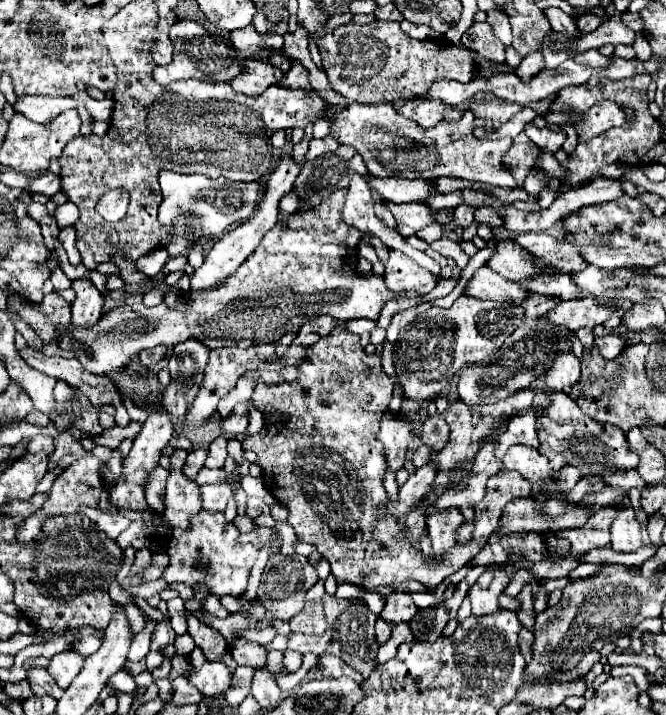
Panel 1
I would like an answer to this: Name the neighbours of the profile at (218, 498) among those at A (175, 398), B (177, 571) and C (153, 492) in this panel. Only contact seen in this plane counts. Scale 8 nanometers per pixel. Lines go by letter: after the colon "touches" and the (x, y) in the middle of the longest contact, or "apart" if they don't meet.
A: apart
B: touches (213, 510)
C: apart

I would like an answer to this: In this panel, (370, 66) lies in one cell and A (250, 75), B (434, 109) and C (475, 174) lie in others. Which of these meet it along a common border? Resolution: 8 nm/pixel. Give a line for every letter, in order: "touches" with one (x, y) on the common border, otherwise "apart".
A: apart
B: touches (411, 99)
C: touches (372, 105)

